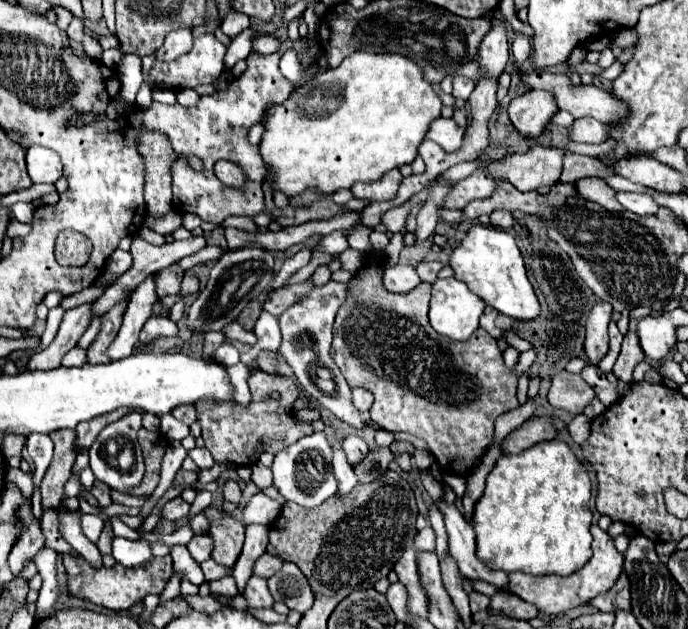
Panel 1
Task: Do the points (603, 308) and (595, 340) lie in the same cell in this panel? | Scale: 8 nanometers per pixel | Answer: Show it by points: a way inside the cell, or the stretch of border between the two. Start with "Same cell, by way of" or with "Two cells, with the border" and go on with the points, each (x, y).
Same cell, by way of (599, 324)

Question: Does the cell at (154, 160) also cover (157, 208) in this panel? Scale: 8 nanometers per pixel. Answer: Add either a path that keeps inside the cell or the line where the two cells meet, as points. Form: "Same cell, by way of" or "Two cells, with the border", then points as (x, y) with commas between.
Same cell, by way of (159, 206)

